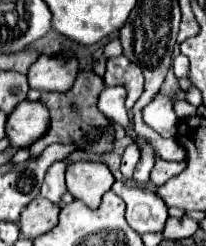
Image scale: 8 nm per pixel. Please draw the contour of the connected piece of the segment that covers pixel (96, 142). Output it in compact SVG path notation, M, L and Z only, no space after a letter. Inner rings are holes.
M80 72L76 76L74 86L68 92L42 92L40 102L50 110L50 126L48 132L34 142L28 152L30 156L38 156L42 148L48 144L76 144L78 150L90 152L90 154L108 154L114 150L114 128L112 122L100 114L98 110L98 94L102 92L104 82L94 72Z

